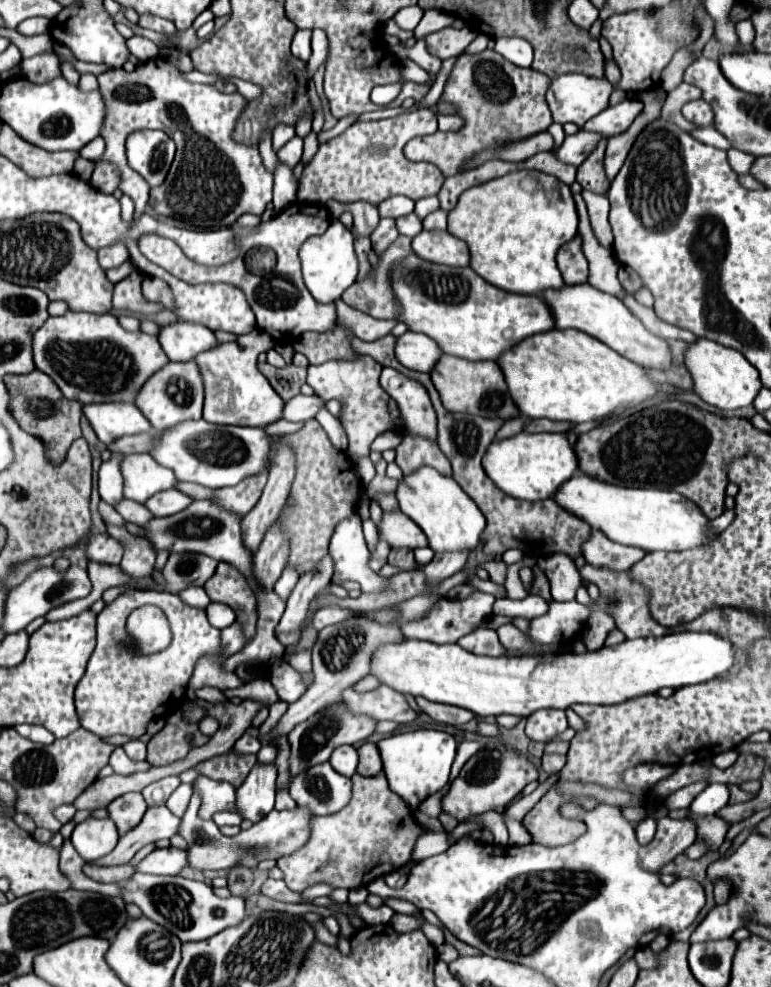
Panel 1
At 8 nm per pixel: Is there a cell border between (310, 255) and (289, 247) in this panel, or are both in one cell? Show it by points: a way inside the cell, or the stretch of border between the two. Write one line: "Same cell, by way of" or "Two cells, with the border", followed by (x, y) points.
Two cells, with the border (331, 218), (327, 231), (320, 236), (309, 238), (301, 246), (299, 256), (302, 264), (303, 280), (311, 296), (319, 304), (329, 305), (335, 303)

